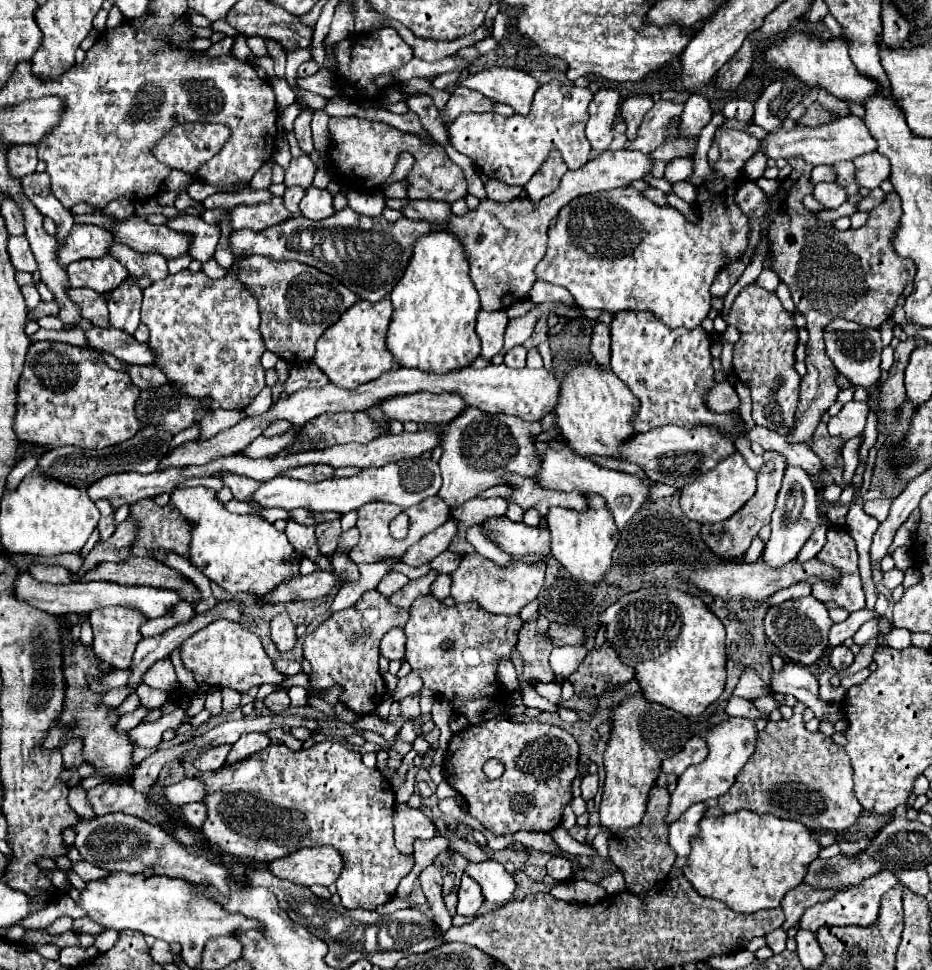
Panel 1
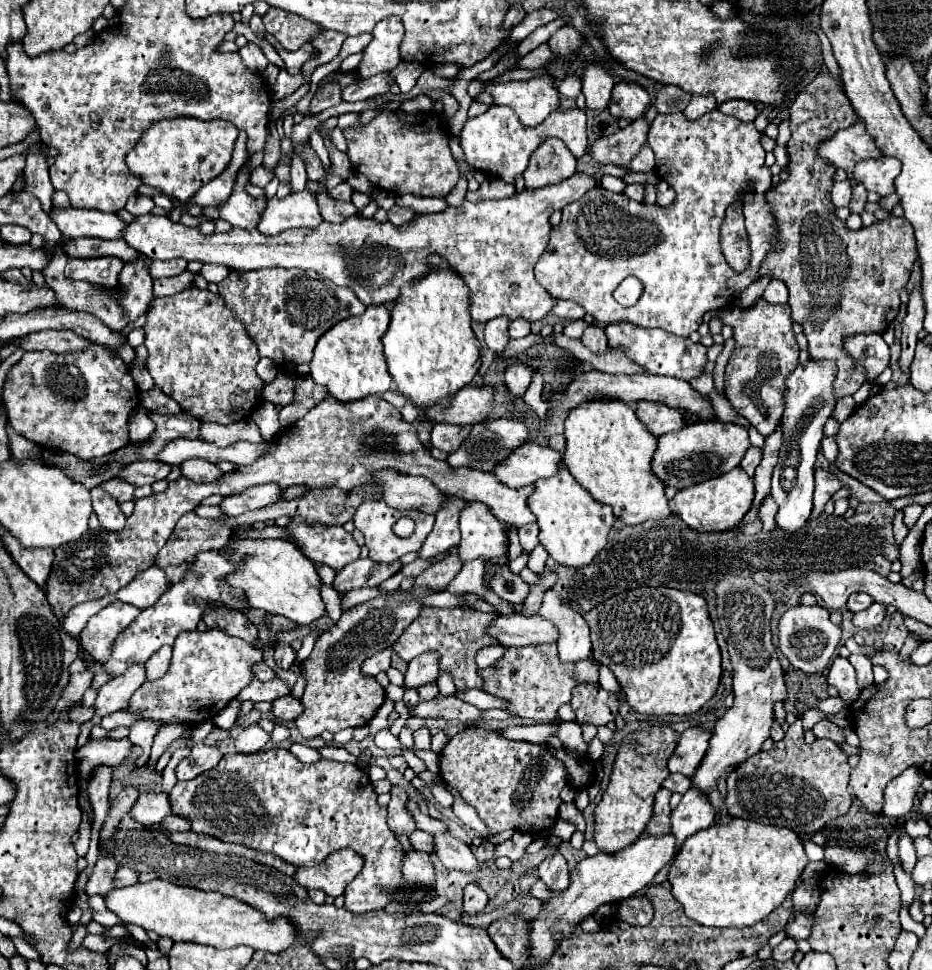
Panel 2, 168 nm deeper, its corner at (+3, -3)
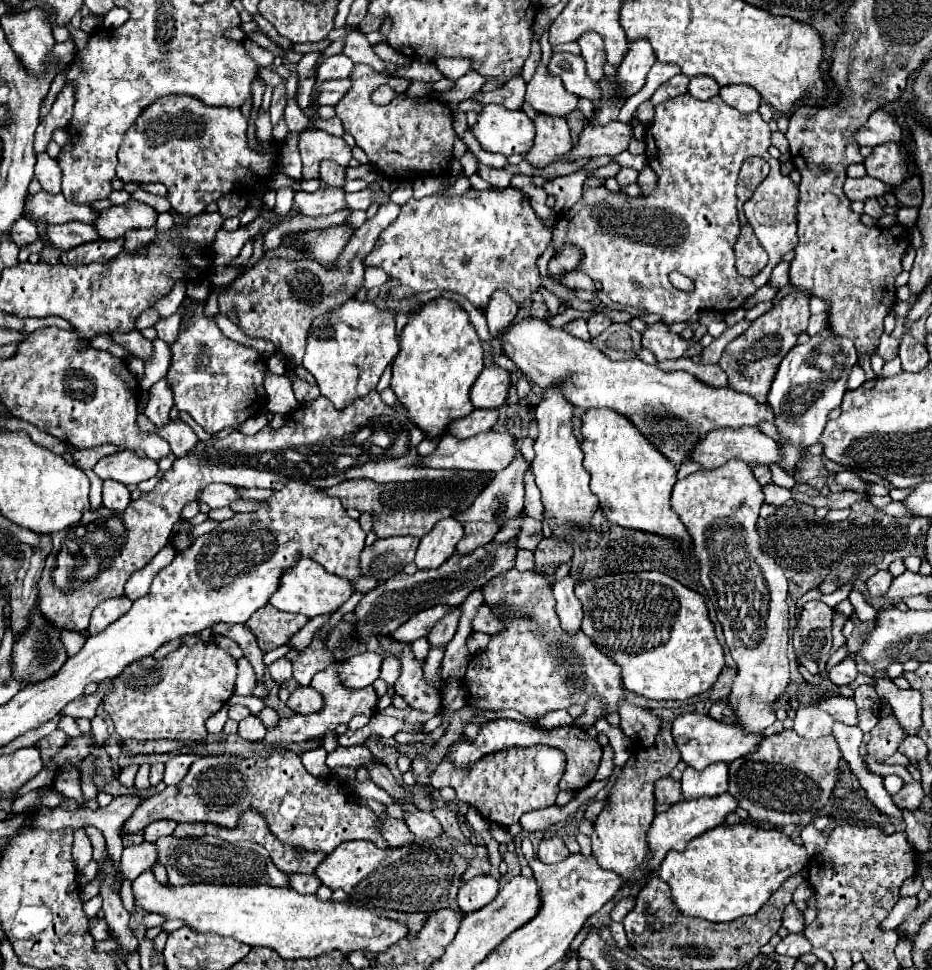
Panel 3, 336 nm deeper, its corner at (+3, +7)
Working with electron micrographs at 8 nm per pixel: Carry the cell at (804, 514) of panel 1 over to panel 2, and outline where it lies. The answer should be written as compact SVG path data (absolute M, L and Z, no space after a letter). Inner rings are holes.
M808 359L808 363L798 365L788 377L786 377L786 389L784 389L784 415L780 421L782 427L782 439L784 445L778 453L778 463L772 473L772 497L778 503L778 515L776 523L784 531L792 533L798 531L806 519L812 513L812 493L814 493L814 461L816 453L820 449L820 441L824 439L824 425L832 417L836 399L832 399L832 373L836 373L836 367L832 363L816 363L816 359Z

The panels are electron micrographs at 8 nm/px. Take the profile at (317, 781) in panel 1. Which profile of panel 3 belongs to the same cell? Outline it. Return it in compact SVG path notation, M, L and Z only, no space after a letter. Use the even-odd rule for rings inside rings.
M274 749L270 755L252 755L252 757L240 757L240 755L204 755L198 761L192 763L190 771L186 773L184 781L178 785L168 785L162 793L156 793L148 797L140 809L130 817L128 825L124 825L126 833L136 833L144 829L148 823L158 819L174 819L178 823L214 823L226 829L238 827L238 821L244 811L258 811L274 837L280 839L284 845L292 845L304 851L322 851L332 853L340 843L352 841L352 839L364 839L372 841L380 849L388 849L388 843L382 837L380 831L380 817L366 805L360 805L356 801L356 795L350 791L348 783L338 779L336 775L328 777L314 777L306 771L306 767L300 761L300 755L286 749Z

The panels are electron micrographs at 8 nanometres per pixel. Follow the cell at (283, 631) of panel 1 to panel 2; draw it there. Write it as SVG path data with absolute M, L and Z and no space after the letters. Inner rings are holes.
M280 641L276 645L276 649L274 649L274 659L276 659L276 665L280 669L290 669L294 665L294 661L296 661L296 653L292 651L290 645L286 645L286 643Z

